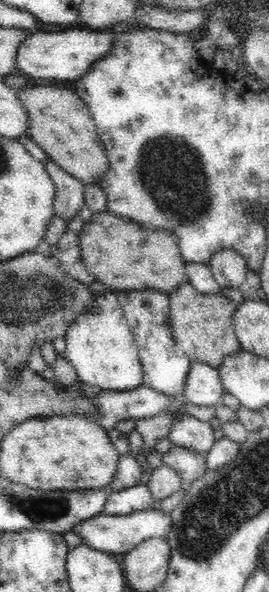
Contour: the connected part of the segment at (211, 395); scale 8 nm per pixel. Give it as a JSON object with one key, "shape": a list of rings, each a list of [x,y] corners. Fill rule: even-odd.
{"shape":[[[191,362],[182,398],[196,406],[215,408],[222,404],[224,393],[218,369],[205,363]]]}

